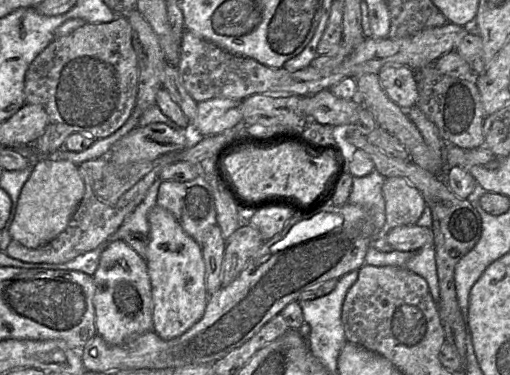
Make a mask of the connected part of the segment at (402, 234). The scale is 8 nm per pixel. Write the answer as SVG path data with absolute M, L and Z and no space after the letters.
M405 225L386 229L386 239L394 250L417 251L426 244L434 244L434 233L429 227Z

